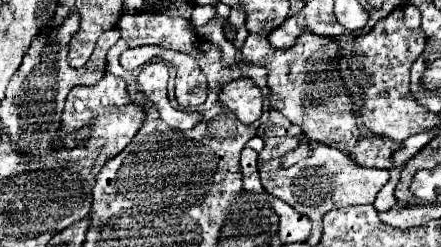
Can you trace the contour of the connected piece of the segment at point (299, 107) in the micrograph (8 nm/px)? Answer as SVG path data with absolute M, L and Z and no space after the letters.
M304 32L304 36L300 36L300 40L296 40L290 50L272 50L268 38L250 34L242 46L242 60L252 64L268 64L268 88L272 92L272 108L280 110L292 124L300 126L308 140L338 148L358 166L392 168L392 156L396 150L402 148L402 142L388 138L360 138L354 116L358 112L352 112L350 96L344 88L340 72L336 70L338 50L338 40L312 36L310 32Z

